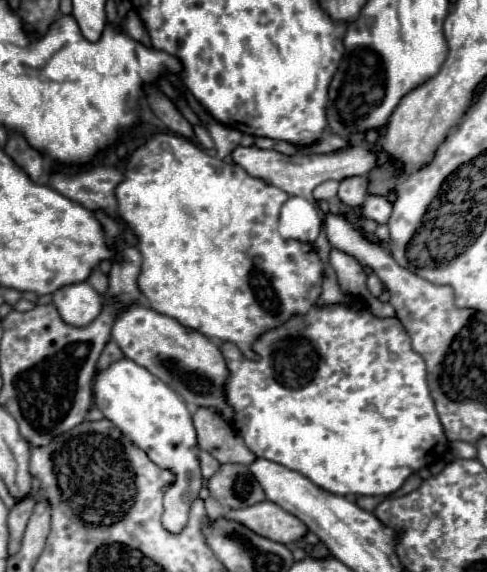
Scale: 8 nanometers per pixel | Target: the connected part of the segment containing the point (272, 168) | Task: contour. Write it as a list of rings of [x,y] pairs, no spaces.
[[[351,145],[347,149],[329,153],[329,155],[315,155],[315,153],[295,153],[295,155],[283,155],[279,151],[265,151],[265,149],[257,149],[257,147],[237,147],[233,151],[233,159],[237,165],[241,165],[249,175],[259,177],[269,181],[271,185],[283,189],[289,195],[301,195],[307,201],[315,203],[313,199],[313,189],[317,185],[321,185],[323,181],[335,179],[341,181],[345,177],[355,177],[355,175],[367,175],[373,167],[375,167],[375,159],[377,155],[361,145]]]

